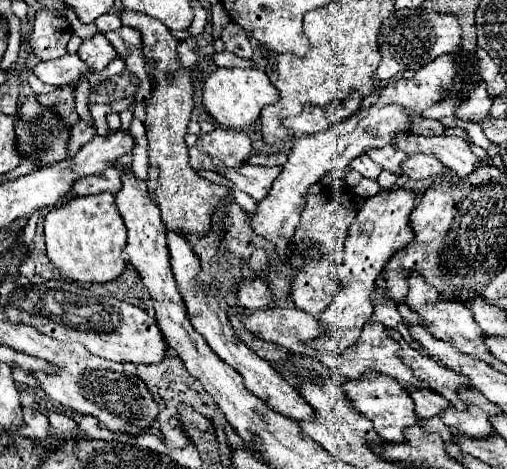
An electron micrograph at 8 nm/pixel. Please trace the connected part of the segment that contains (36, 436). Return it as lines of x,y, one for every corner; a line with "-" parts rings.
23,406
23,424
25,424
25,426
19,428
19,434
21,434
21,436
33,438
33,440
39,440
39,442
43,442
43,440
47,438
49,420
47,420
45,414

